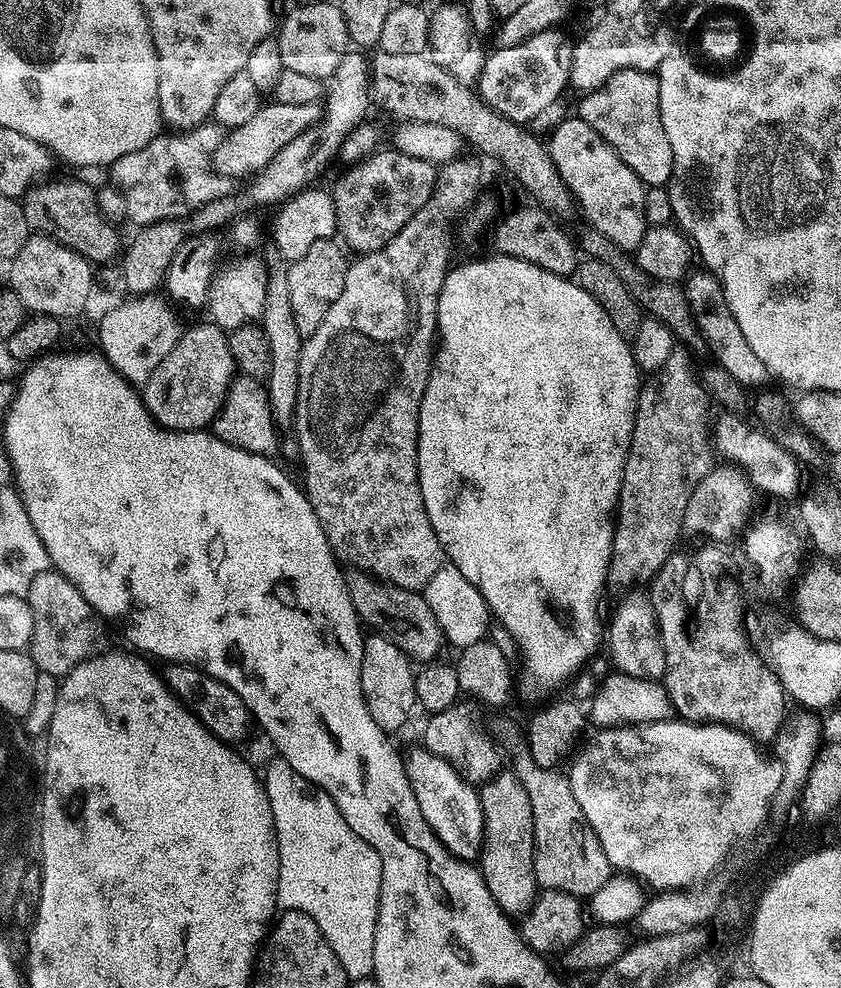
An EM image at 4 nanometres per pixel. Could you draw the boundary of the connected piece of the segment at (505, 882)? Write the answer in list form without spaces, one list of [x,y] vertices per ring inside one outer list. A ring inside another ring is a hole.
[[[512,770],[496,772],[479,785],[478,791],[484,815],[484,846],[478,867],[500,909],[509,914],[523,914],[538,895],[534,874],[536,819],[530,810],[530,794],[526,794],[526,786],[522,786],[520,777]]]

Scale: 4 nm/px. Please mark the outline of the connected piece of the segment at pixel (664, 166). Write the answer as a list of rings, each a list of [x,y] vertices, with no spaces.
[[[618,70],[601,88],[579,99],[579,119],[586,121],[618,153],[645,186],[667,185],[672,178],[674,154],[662,126],[660,77],[655,71]]]

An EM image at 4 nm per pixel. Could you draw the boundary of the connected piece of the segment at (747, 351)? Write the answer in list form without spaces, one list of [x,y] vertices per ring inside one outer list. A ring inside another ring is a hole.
[[[705,268],[693,269],[683,283],[684,294],[687,304],[692,312],[695,324],[707,342],[709,353],[720,368],[726,370],[735,381],[738,381],[745,388],[759,387],[762,374],[765,373],[764,364],[751,349],[750,344],[743,337],[738,322],[731,313],[729,304],[725,300],[725,292],[721,288],[715,275]]]

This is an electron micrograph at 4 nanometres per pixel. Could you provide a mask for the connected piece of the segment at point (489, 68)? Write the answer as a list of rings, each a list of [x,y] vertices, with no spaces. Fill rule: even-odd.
[[[556,31],[539,32],[518,46],[497,47],[485,58],[478,95],[498,115],[521,126],[531,125],[531,120],[538,119],[569,85],[570,48]]]

